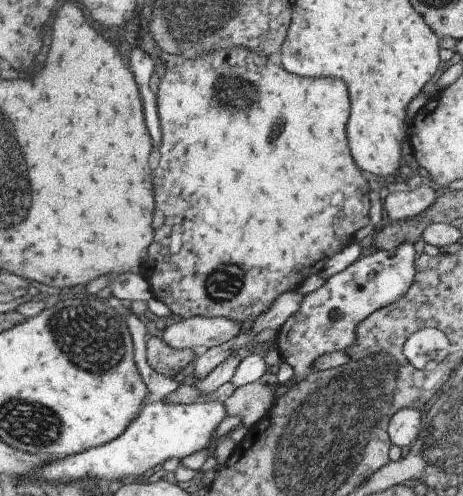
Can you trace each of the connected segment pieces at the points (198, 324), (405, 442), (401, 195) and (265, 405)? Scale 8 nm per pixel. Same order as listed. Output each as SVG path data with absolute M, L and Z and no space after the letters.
M198 316L173 324L164 330L163 337L176 349L200 346L211 349L234 340L241 329L242 324L232 318Z
M406 407L396 412L387 428L391 443L406 452L422 431L420 417L419 409Z
M420 178L410 190L388 194L384 206L391 222L403 221L416 214L422 214L436 198L436 192L430 183Z
M296 376L286 384L278 382L278 384L268 385L258 381L237 388L235 393L225 402L228 410L230 410L228 417L239 416L242 424L249 429L260 424L260 421L276 404L276 392L282 386L290 386L294 380L296 380Z

